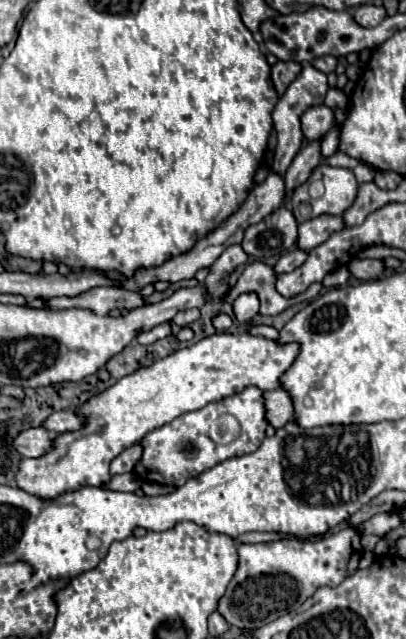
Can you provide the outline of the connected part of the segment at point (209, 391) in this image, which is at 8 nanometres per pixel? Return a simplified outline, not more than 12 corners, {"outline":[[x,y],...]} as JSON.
{"outline":[[215,333],[79,407],[85,427],[23,459],[51,501],[175,417],[281,389],[299,343]]}

